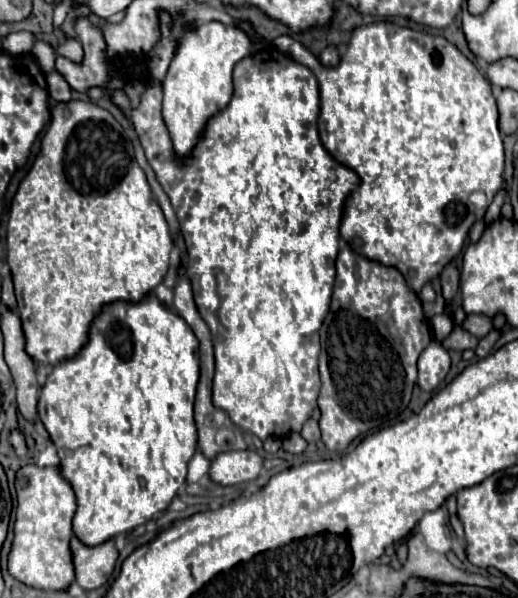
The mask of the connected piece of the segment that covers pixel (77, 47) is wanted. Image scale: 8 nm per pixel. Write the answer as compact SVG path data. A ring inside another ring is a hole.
M67 38L61 46L59 46L59 54L73 60L73 62L81 62L83 60L83 48L75 38Z

